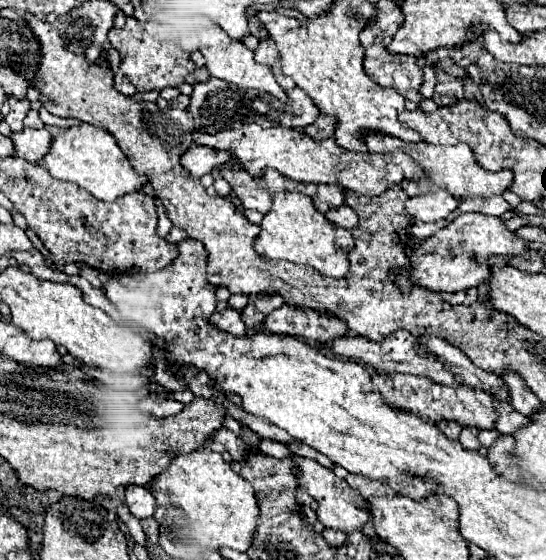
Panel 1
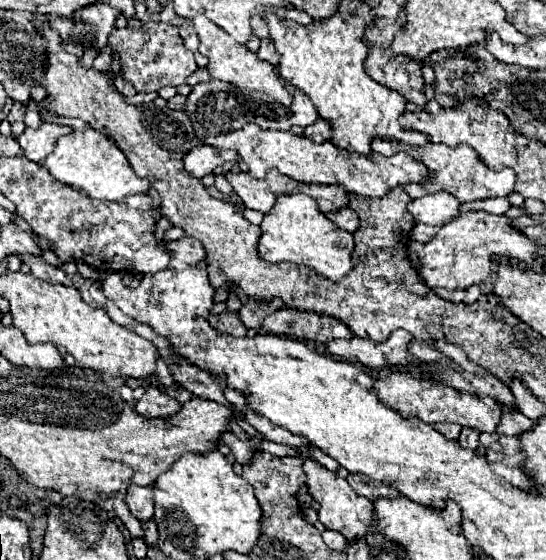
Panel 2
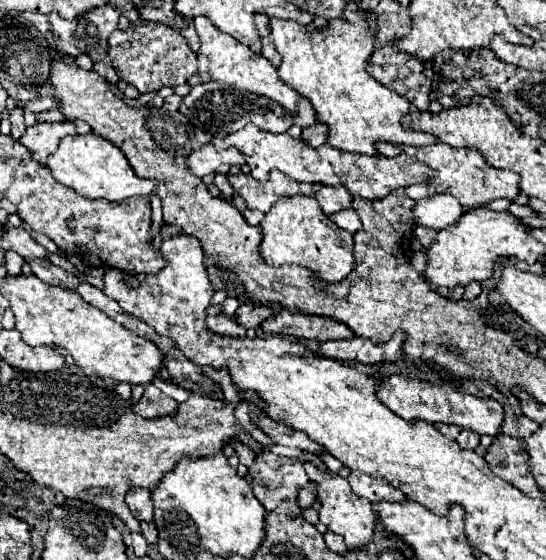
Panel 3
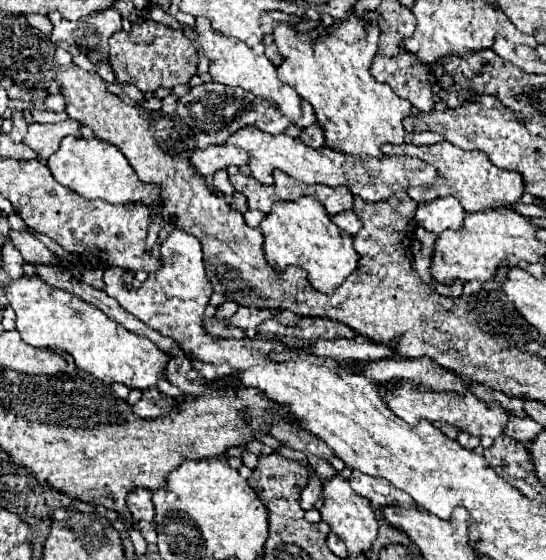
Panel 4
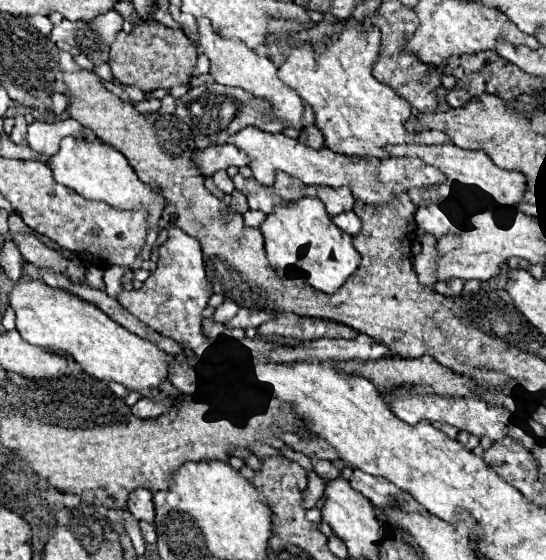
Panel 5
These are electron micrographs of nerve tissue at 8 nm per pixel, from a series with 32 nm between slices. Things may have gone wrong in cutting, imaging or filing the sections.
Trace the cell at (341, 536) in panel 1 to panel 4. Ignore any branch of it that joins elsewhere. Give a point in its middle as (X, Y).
(336, 545)

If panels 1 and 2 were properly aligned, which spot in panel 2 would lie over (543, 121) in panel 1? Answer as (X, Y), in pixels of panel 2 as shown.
(543, 121)

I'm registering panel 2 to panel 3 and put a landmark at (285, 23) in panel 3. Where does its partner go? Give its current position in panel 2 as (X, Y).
(285, 23)

